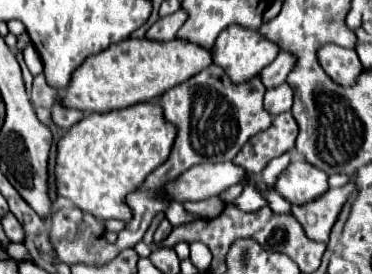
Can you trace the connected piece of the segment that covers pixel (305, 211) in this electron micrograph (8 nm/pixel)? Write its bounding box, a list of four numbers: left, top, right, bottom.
[291,183,351,243]

